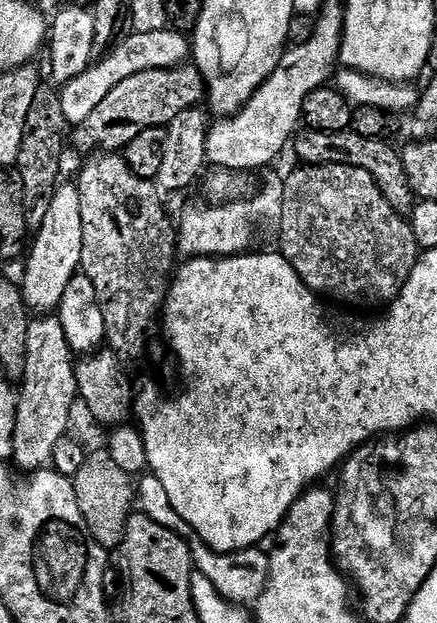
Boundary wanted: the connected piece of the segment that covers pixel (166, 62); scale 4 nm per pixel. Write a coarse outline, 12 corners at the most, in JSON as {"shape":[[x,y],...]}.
{"shape":[[132,31],[59,97],[68,125],[85,122],[113,86],[141,70],[178,68],[182,32]]}

